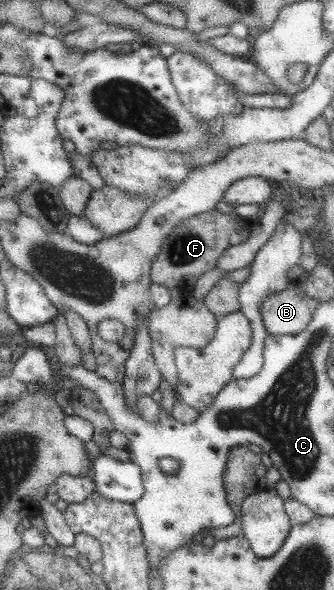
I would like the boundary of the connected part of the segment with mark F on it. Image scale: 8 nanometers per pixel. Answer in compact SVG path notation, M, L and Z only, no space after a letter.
M215 207L210 211L187 217L169 231L167 237L159 245L159 253L150 267L150 282L171 288L182 289L187 282L195 282L204 272L215 269L221 253L233 244L247 240L252 221L235 215L222 214Z

